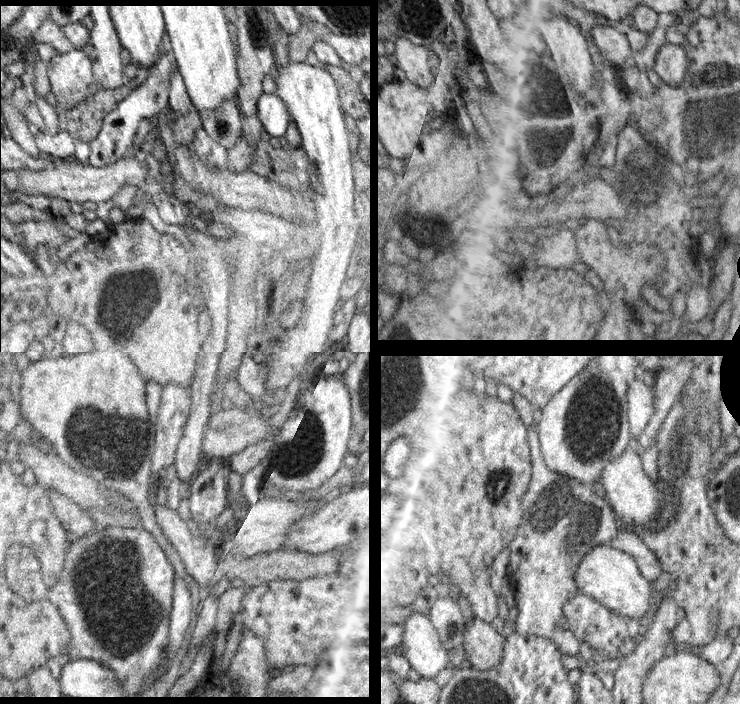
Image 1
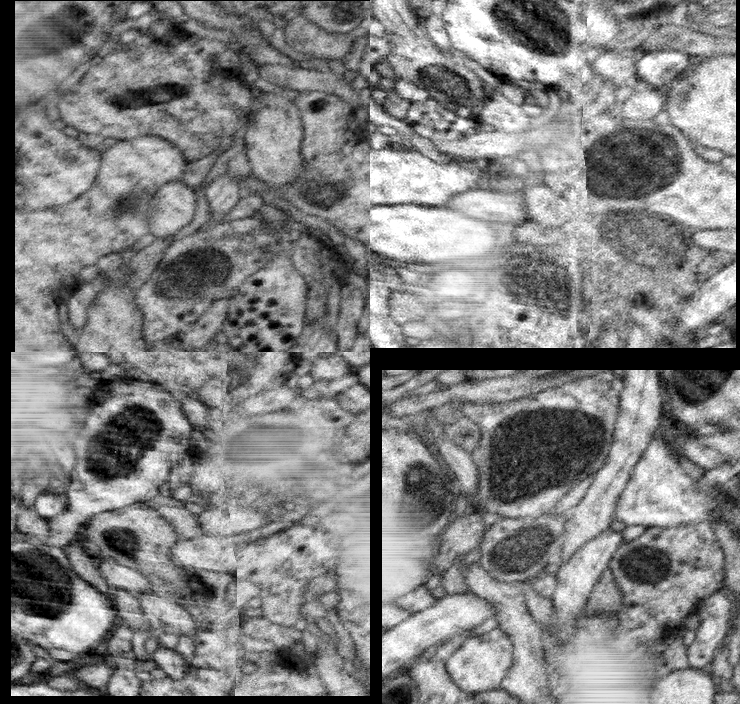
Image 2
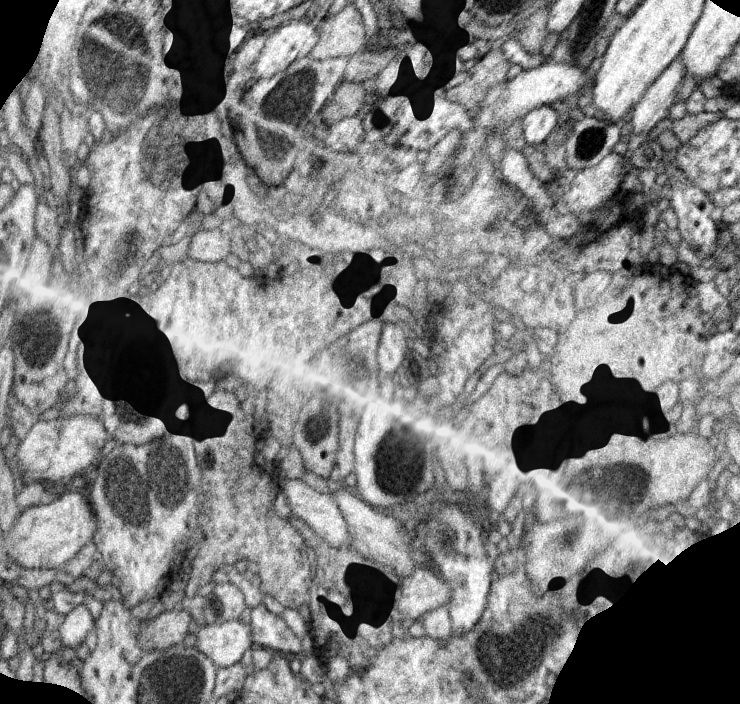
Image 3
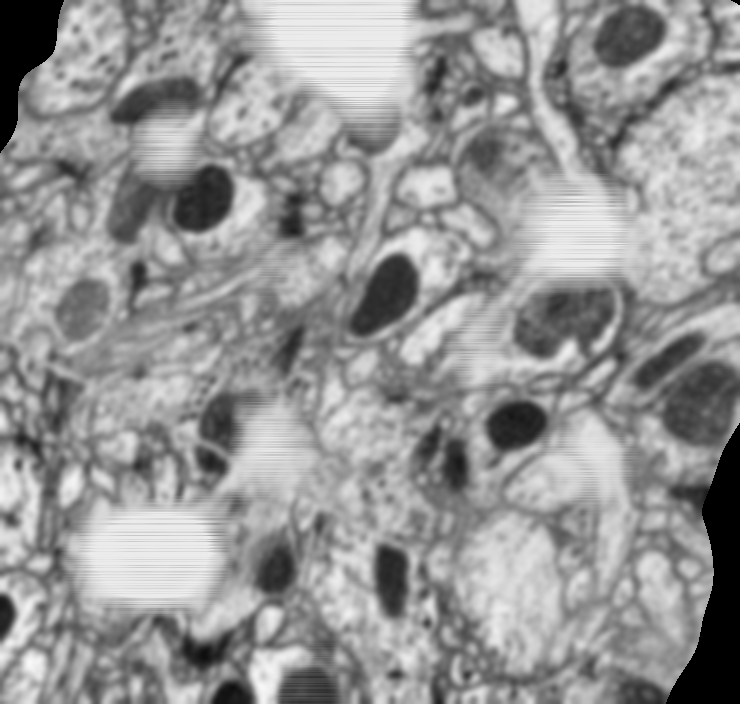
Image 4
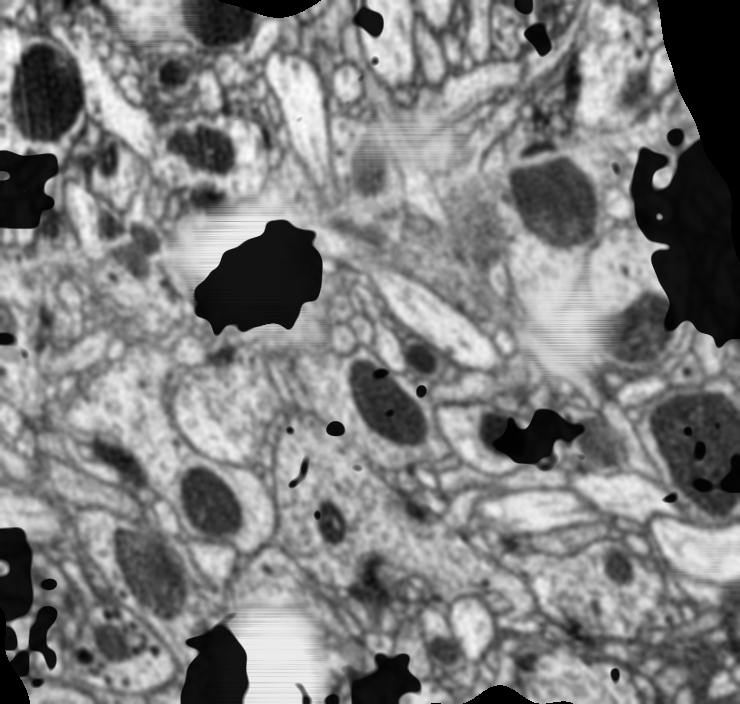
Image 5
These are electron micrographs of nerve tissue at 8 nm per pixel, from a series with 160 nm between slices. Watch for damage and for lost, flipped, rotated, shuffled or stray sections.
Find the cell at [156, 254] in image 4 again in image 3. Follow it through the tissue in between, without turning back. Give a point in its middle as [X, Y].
[209, 246]

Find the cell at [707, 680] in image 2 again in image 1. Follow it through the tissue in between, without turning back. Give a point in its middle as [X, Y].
[422, 646]

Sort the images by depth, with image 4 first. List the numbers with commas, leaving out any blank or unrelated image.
4, 3, 1, 5, 2

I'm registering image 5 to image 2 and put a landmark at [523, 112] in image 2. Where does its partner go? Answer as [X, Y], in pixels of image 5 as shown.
[535, 104]

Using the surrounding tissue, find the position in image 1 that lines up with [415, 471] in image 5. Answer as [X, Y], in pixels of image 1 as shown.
[402, 459]

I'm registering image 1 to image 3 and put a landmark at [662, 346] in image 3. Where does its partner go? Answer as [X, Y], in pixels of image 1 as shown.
[91, 293]

